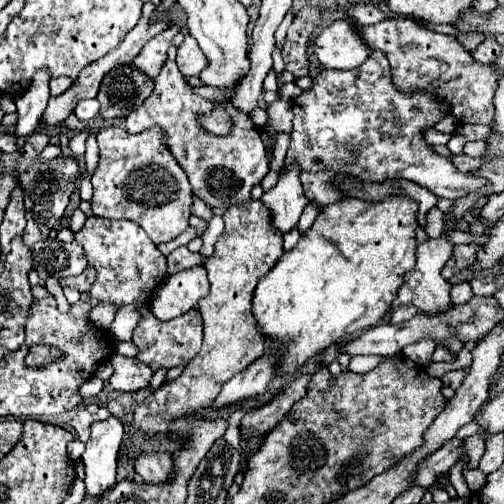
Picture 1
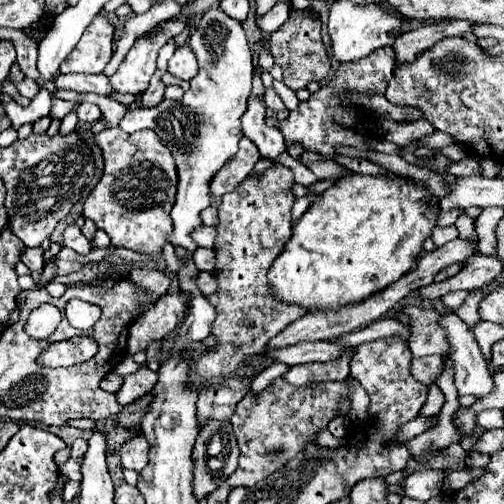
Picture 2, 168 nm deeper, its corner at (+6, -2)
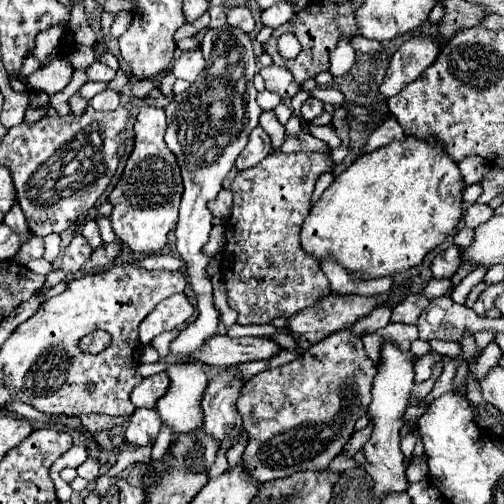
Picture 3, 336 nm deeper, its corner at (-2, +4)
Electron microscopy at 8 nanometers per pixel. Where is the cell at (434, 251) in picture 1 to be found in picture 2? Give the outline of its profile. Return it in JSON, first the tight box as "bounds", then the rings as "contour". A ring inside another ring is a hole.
{"bounds":[440,311,494,397],"contour":[[[454,311],[440,313],[440,327],[446,331],[446,339],[450,345],[448,357],[454,363],[454,383],[458,389],[458,397],[488,395],[494,389],[494,381],[486,369],[484,355],[470,327]]]}

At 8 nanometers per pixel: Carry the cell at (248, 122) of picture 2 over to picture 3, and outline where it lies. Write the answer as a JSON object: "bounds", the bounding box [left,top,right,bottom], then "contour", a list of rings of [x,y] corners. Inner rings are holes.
{"bounds":[258,91,282,111],"contour":[[[262,91],[262,93],[258,93],[258,105],[260,105],[264,111],[274,109],[274,107],[276,107],[280,101],[282,101],[282,99],[280,99],[278,95],[270,93],[270,91]]]}

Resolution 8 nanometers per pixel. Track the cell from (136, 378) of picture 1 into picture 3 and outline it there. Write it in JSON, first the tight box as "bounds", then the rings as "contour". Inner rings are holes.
{"bounds":[132,373,168,409],"contour":[[[158,373],[152,377],[146,377],[134,391],[132,391],[132,403],[136,407],[148,407],[156,409],[156,401],[168,391],[168,375]]]}

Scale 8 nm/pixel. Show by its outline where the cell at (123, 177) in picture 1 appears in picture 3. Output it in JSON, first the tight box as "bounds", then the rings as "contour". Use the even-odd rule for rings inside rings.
{"bounds":[110,105,182,253],"contour":[[[142,105],[138,119],[134,123],[136,143],[134,151],[126,163],[126,169],[110,195],[114,211],[110,215],[114,233],[122,243],[138,253],[156,253],[166,245],[166,235],[176,227],[180,197],[182,197],[182,177],[174,153],[164,143],[166,115],[164,109]]]}

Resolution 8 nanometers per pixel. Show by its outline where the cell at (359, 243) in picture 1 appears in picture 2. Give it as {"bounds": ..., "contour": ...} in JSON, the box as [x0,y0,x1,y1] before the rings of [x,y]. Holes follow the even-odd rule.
{"bounds":[268,173,440,313],"contour":[[[350,173],[334,187],[326,189],[294,225],[290,241],[284,245],[282,253],[274,259],[268,271],[270,293],[274,299],[288,305],[298,305],[310,313],[360,303],[396,283],[416,265],[416,259],[424,251],[424,239],[430,237],[436,225],[438,211],[440,207],[430,203],[430,193],[422,183],[406,183],[394,175],[370,177]]]}

